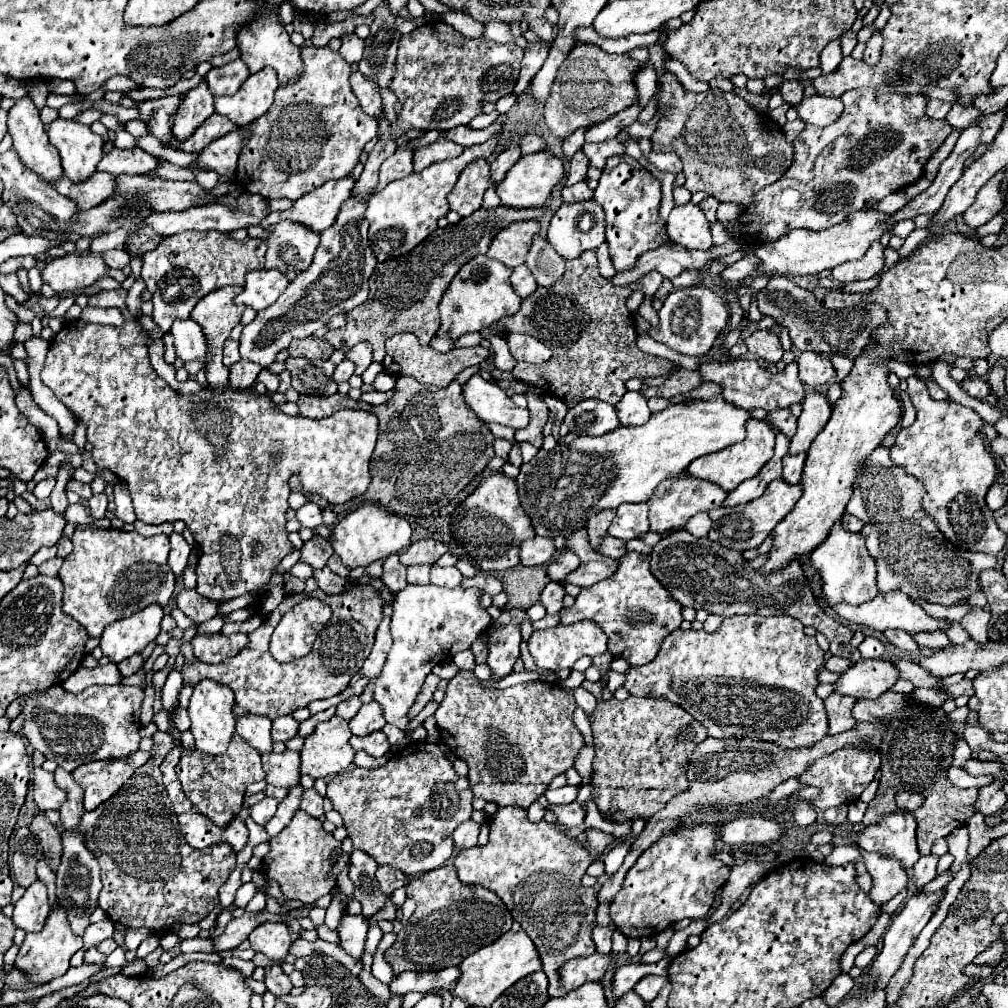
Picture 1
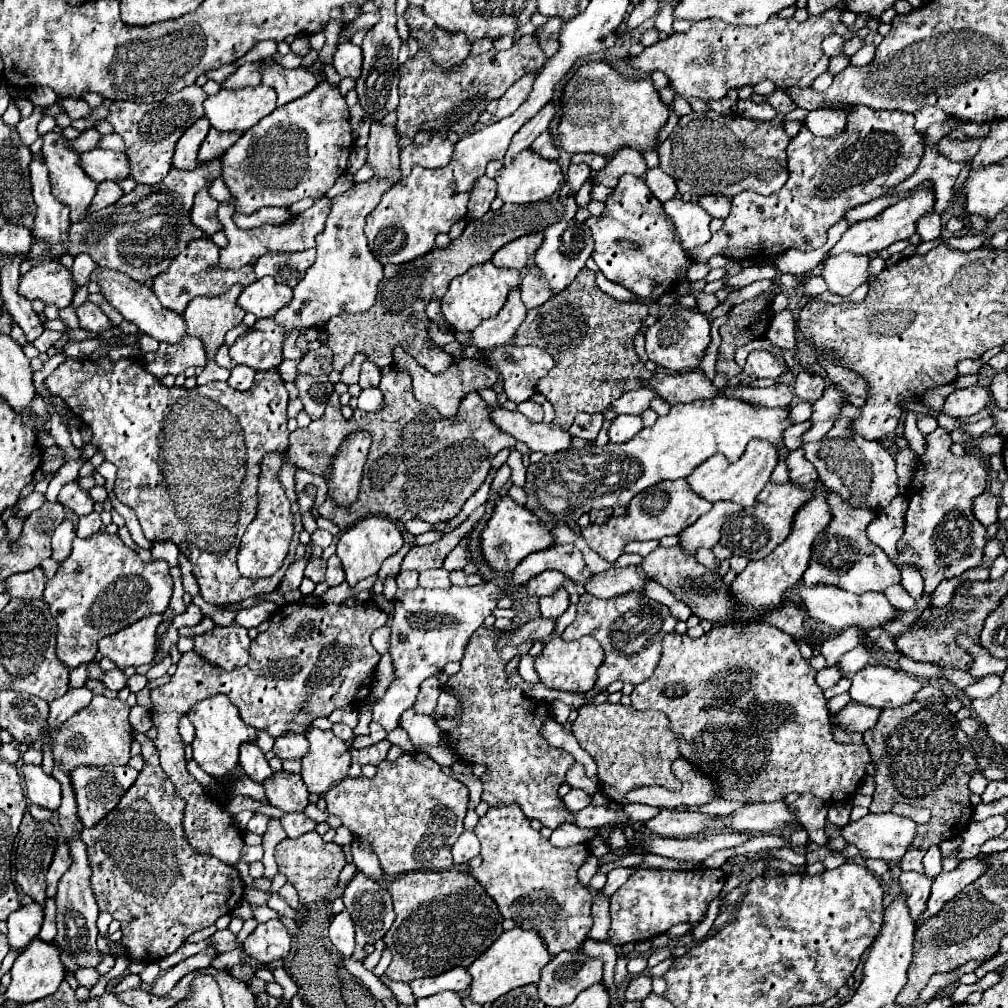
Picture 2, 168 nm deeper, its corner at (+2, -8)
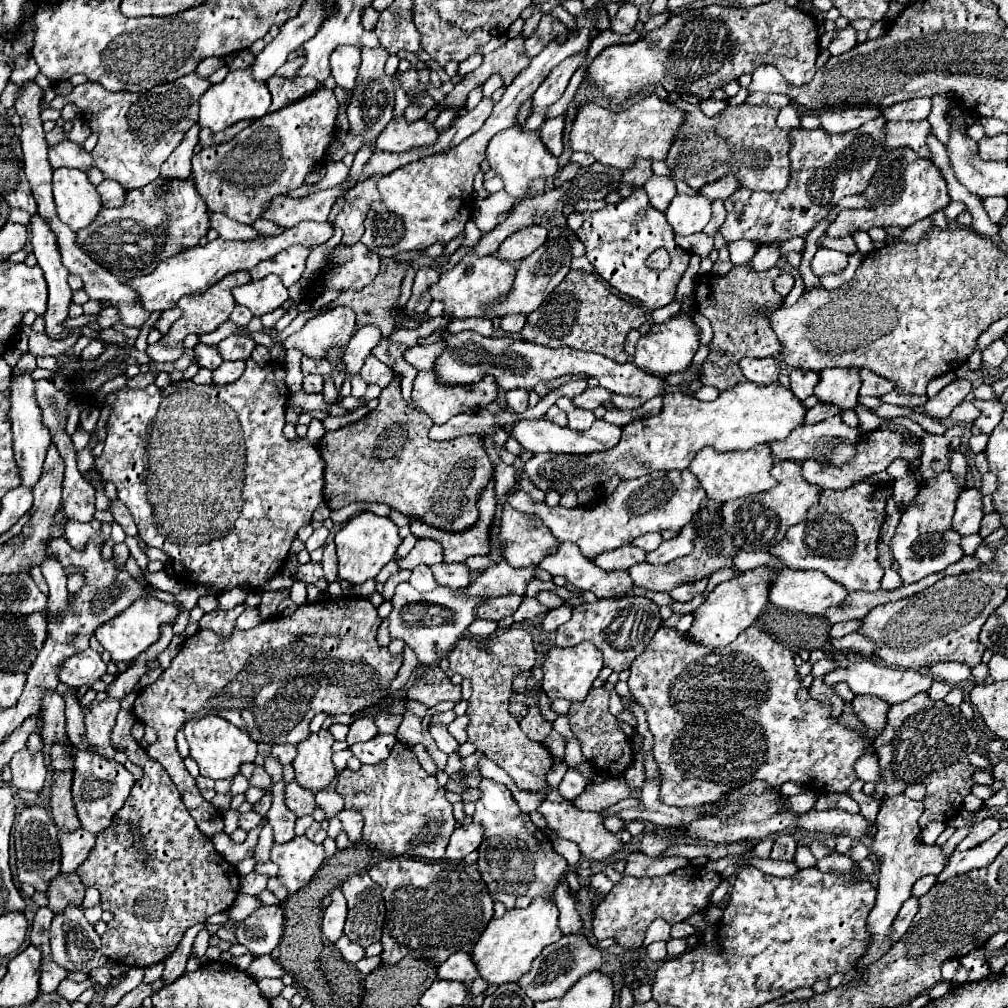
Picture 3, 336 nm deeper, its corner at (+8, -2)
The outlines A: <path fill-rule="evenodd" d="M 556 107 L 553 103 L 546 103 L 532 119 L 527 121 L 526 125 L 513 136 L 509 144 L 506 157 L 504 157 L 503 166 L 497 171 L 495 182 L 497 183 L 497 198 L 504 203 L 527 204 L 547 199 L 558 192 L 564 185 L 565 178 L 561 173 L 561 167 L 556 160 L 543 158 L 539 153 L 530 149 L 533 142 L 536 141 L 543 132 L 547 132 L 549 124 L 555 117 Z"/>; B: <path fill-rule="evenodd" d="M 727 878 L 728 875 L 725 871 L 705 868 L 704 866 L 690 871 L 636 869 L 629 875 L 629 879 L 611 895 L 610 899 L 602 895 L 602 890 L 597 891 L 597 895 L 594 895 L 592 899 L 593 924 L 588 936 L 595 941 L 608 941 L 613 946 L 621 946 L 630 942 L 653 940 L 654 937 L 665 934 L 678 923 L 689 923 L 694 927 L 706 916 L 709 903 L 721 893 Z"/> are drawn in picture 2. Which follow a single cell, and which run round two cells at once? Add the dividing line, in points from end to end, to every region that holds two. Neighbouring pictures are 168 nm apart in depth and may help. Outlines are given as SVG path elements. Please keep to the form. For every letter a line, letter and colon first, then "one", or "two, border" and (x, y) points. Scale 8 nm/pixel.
A: two, border (529, 148), (523, 149), (508, 164), (504, 164)
B: two, border (610, 899), (609, 920), (608, 940)

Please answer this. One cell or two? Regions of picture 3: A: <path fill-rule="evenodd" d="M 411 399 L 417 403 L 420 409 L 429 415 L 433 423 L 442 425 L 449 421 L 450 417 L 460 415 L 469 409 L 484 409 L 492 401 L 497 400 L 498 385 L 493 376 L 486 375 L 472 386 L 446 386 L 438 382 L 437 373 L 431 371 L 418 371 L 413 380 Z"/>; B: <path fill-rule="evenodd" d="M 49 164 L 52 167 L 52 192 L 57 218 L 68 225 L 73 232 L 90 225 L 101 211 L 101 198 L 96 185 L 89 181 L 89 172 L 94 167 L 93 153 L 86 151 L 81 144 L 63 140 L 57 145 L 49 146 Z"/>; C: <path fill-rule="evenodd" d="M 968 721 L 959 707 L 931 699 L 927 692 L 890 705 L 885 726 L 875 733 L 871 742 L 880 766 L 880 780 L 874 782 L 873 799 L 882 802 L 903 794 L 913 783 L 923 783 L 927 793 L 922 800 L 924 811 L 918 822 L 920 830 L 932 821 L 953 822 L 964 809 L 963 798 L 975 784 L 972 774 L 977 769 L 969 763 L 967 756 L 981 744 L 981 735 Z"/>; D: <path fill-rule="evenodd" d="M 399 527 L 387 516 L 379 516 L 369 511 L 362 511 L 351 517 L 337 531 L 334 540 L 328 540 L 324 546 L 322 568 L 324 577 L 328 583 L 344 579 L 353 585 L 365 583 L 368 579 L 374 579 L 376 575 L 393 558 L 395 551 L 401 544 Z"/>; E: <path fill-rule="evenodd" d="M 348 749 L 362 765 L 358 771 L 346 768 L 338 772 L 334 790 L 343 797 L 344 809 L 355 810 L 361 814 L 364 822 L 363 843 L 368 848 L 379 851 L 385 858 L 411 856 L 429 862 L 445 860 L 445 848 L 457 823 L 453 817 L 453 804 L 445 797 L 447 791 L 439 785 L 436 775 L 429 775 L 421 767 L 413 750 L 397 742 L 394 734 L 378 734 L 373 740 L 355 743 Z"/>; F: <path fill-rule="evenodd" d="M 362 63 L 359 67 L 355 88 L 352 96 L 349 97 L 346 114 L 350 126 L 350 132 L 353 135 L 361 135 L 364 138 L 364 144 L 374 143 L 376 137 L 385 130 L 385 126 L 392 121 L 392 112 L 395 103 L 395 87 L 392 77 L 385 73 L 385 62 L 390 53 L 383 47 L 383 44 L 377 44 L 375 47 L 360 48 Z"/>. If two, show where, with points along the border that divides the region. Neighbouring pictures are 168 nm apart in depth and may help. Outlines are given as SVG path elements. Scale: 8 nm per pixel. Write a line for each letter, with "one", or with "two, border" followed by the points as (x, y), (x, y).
A: one
B: two, border (52, 169), (64, 166), (74, 167), (85, 172)
C: one
D: two, border (334, 540), (337, 560), (338, 579)
E: two, border (397, 742), (385, 758), (372, 764), (362, 764)
F: one

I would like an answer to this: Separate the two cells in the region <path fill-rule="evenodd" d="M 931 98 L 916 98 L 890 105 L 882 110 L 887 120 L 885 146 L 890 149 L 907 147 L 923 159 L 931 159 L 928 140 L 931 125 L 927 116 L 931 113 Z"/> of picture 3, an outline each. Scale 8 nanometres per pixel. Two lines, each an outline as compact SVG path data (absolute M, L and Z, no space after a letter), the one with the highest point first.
M916 98L890 105L882 110L888 122L922 121L931 113L931 98Z
M922 121L887 122L885 126L885 146L890 149L907 147L916 151L923 159L931 159L928 140L931 138L931 125Z

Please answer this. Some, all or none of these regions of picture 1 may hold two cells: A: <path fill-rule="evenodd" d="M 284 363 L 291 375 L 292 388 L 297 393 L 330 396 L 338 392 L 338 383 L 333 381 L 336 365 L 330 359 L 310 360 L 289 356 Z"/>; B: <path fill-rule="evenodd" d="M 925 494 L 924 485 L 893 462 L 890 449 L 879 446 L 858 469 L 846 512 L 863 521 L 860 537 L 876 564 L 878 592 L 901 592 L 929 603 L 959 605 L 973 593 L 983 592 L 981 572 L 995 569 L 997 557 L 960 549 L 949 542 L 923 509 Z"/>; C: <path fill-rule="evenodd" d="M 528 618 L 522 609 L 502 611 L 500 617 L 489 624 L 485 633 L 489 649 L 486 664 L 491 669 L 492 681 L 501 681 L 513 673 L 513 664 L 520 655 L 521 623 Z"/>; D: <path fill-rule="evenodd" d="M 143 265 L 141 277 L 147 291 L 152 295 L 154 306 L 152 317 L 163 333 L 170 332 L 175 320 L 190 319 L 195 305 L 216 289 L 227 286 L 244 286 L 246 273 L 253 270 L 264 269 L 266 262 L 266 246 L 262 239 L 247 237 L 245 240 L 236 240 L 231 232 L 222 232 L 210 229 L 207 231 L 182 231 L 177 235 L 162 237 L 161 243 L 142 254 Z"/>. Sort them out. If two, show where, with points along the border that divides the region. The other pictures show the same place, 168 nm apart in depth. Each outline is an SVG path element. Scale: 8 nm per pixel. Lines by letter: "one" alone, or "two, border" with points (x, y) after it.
A: one
B: one
C: one
D: one

